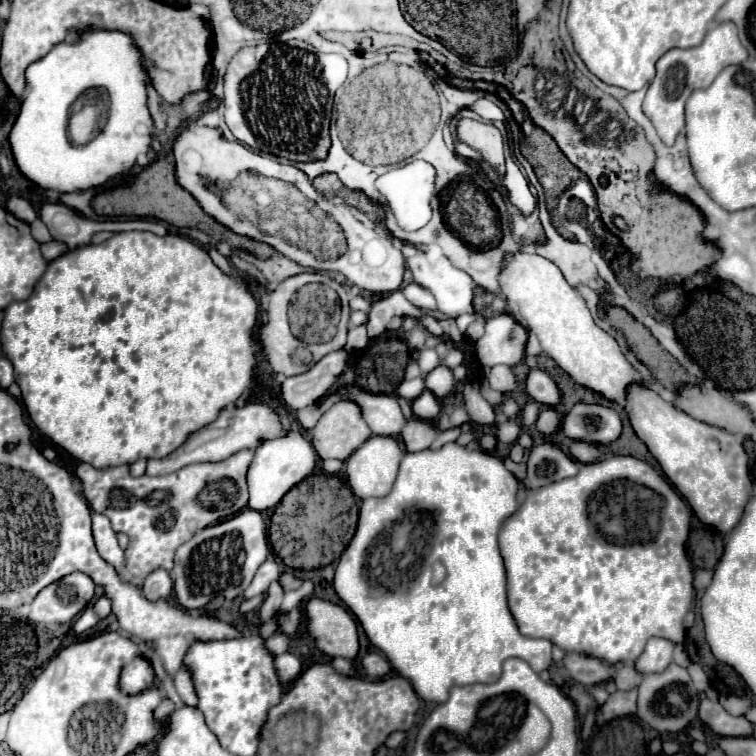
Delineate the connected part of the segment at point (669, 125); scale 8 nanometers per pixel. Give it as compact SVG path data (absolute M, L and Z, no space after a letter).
M721 22L715 24L707 32L707 40L703 40L701 46L695 48L673 48L667 54L663 54L657 62L657 74L649 84L647 96L643 100L643 110L655 124L661 140L667 146L673 146L677 136L685 128L685 102L689 94L697 88L707 88L713 78L731 64L739 64L747 60L747 50L743 48L737 26L733 22Z

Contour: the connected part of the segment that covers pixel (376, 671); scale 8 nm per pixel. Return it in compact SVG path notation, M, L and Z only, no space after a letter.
M375 652L365 654L365 656L361 658L361 664L363 664L365 672L367 672L369 676L373 676L373 678L381 678L381 676L385 676L385 674L391 672L389 662L387 662L381 654L375 654Z

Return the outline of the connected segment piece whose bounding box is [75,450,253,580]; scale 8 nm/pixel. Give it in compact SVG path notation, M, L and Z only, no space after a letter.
M239 450L221 462L185 466L167 476L143 474L135 478L129 466L97 470L89 464L79 464L75 472L91 510L107 516L115 532L129 536L129 548L125 550L127 570L131 576L145 580L157 568L171 572L177 546L193 538L201 528L221 522L247 506L245 474L251 458L251 450Z

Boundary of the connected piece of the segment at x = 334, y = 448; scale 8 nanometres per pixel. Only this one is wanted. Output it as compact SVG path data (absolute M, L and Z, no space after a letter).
M337 402L323 412L313 432L313 446L317 454L337 460L347 460L373 432L363 418L357 402Z

